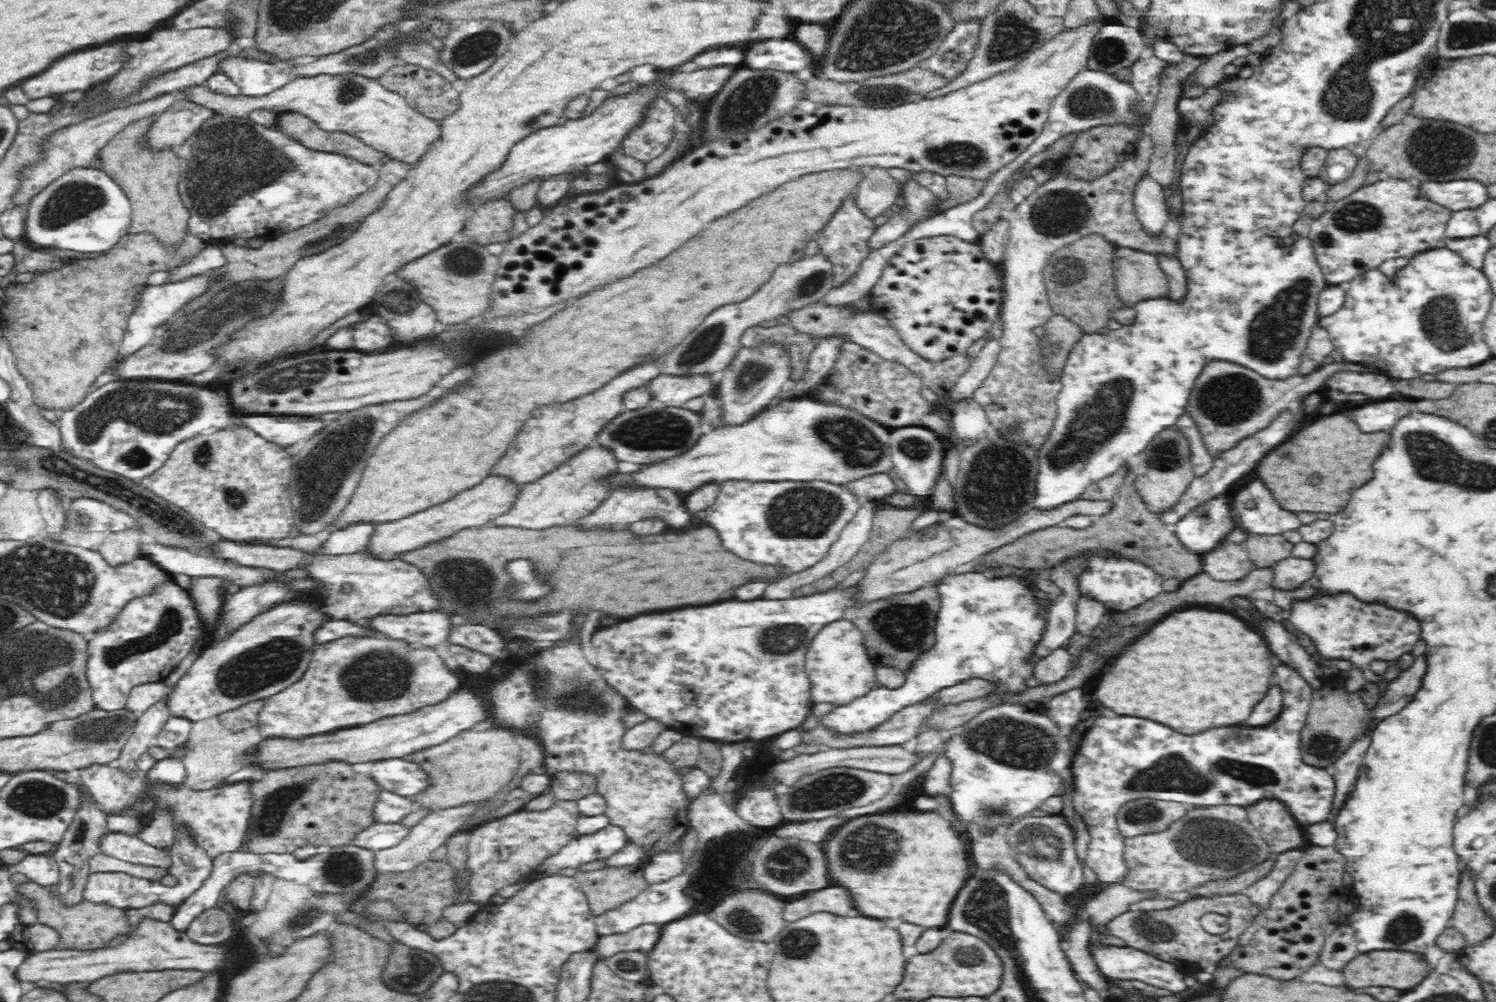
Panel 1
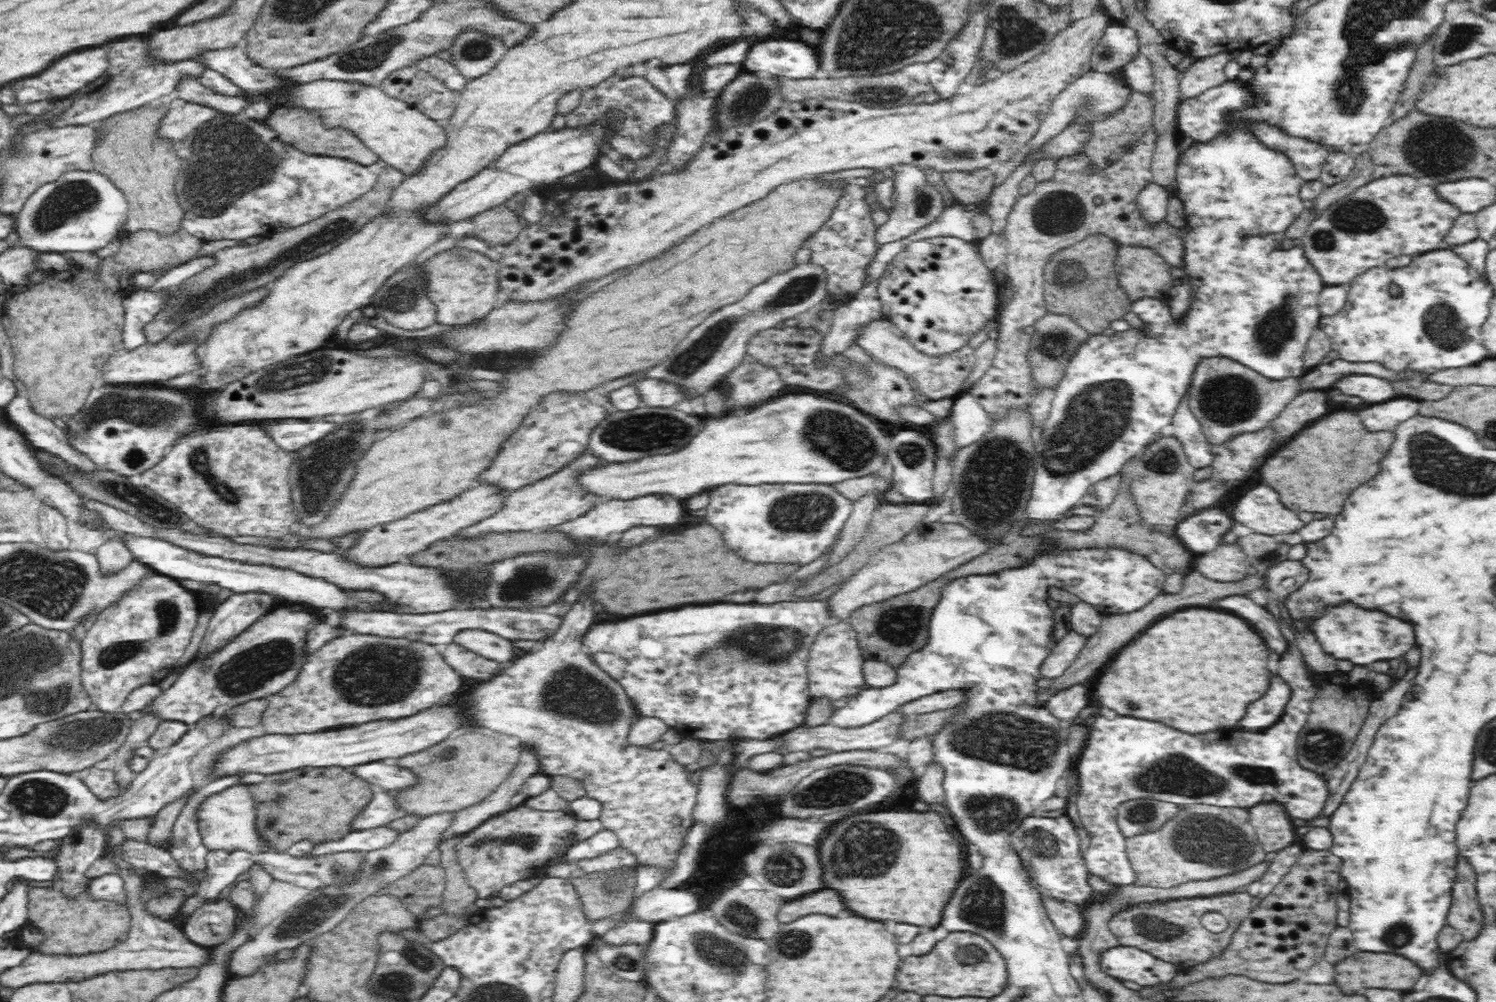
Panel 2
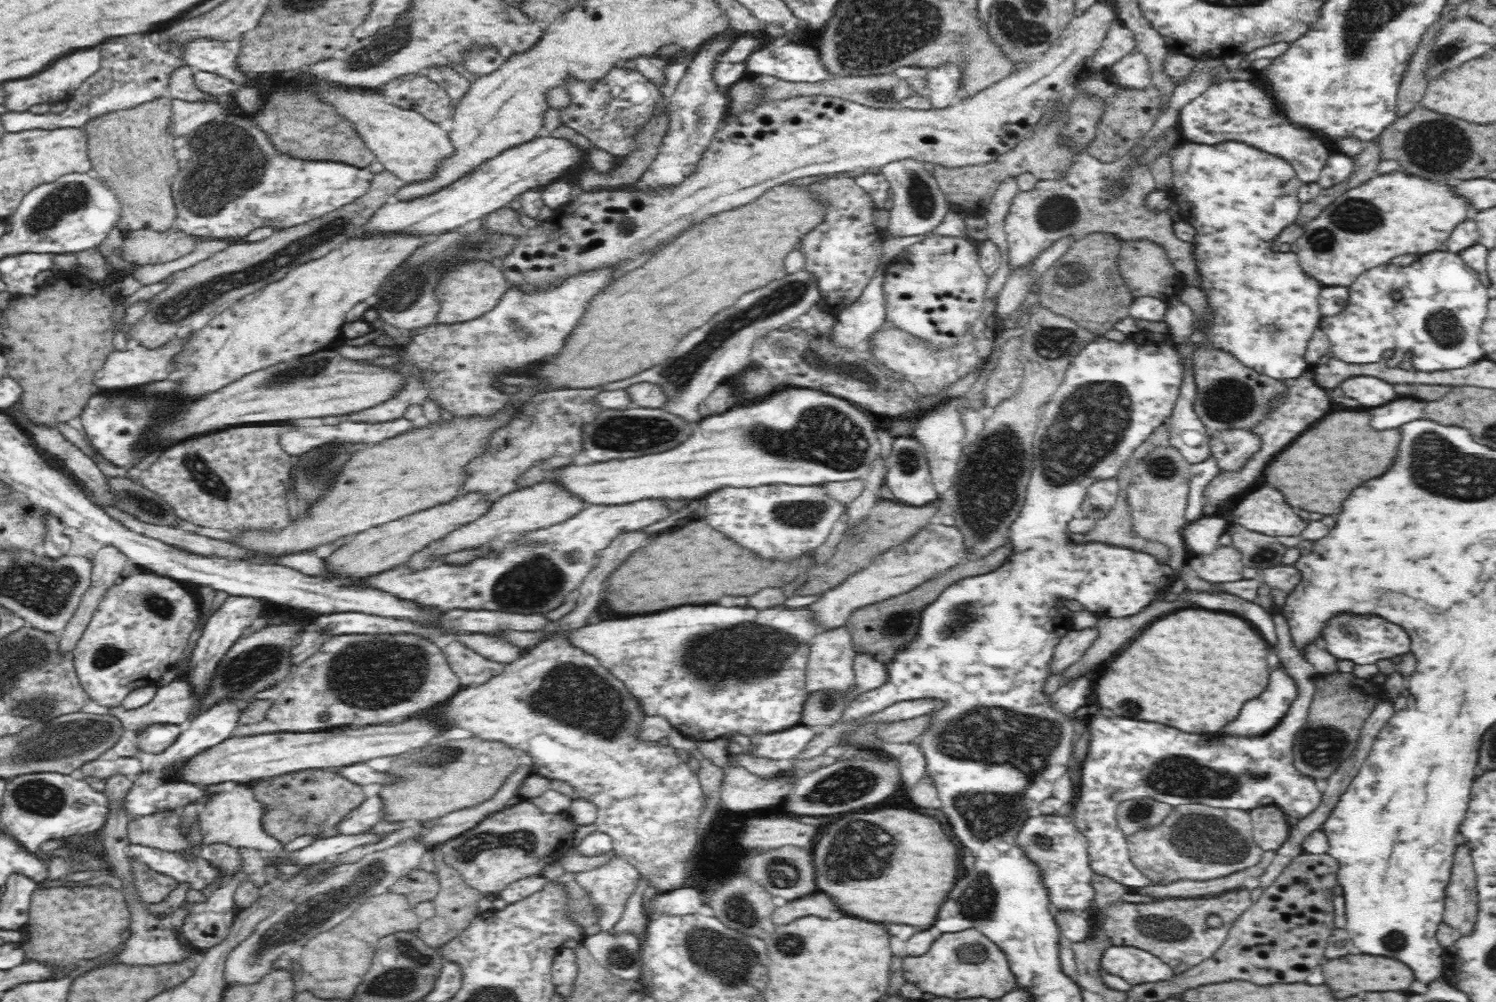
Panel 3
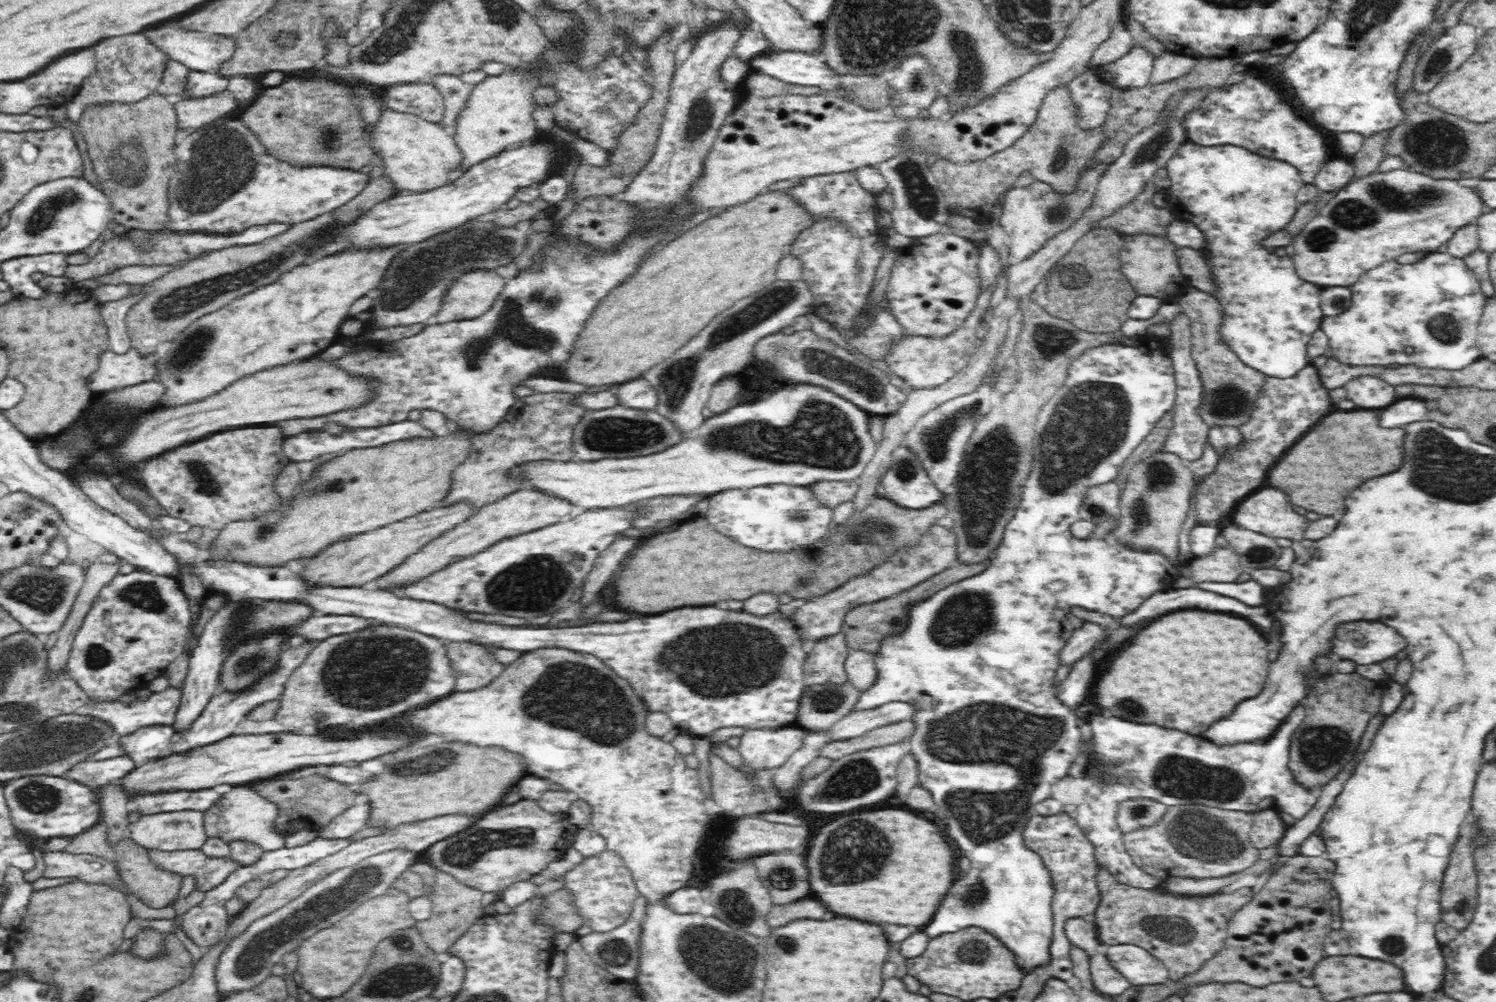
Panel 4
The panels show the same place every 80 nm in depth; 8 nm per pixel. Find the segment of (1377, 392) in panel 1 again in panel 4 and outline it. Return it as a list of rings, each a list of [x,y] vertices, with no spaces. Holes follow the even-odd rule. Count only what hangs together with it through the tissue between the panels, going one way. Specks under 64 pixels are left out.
[[[1358,376],[1346,384],[1346,390],[1358,408],[1386,408],[1396,402],[1394,388],[1376,376]]]

